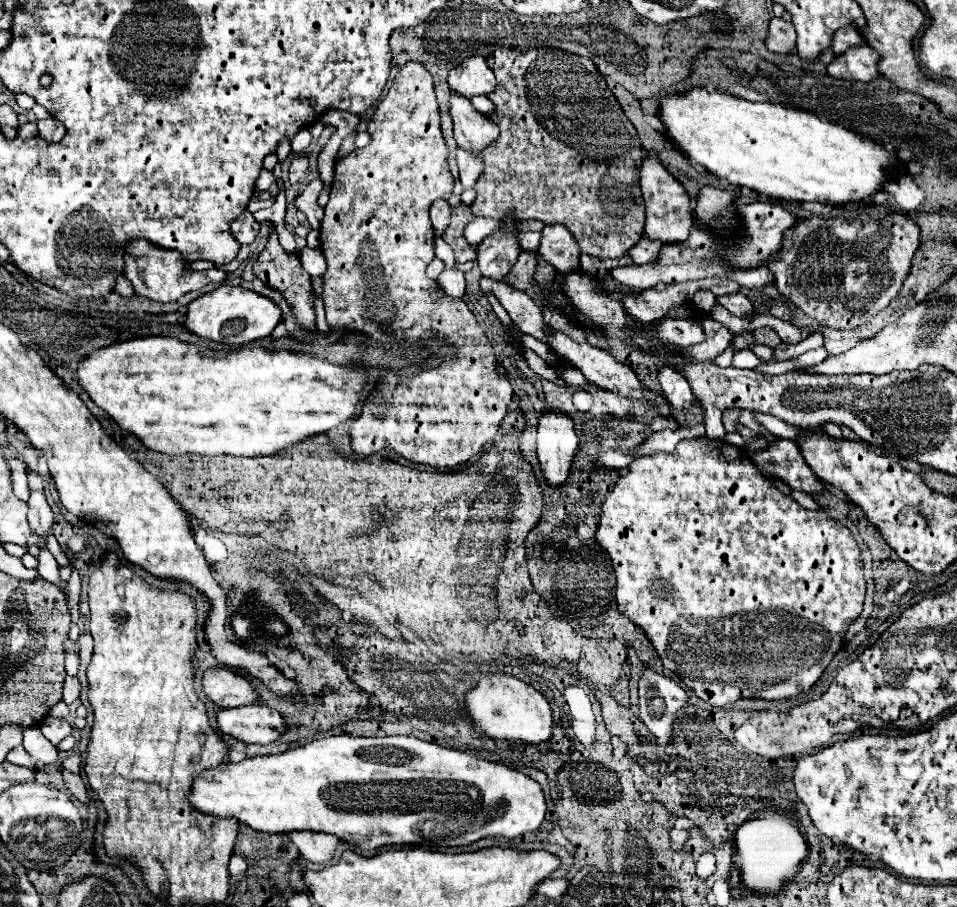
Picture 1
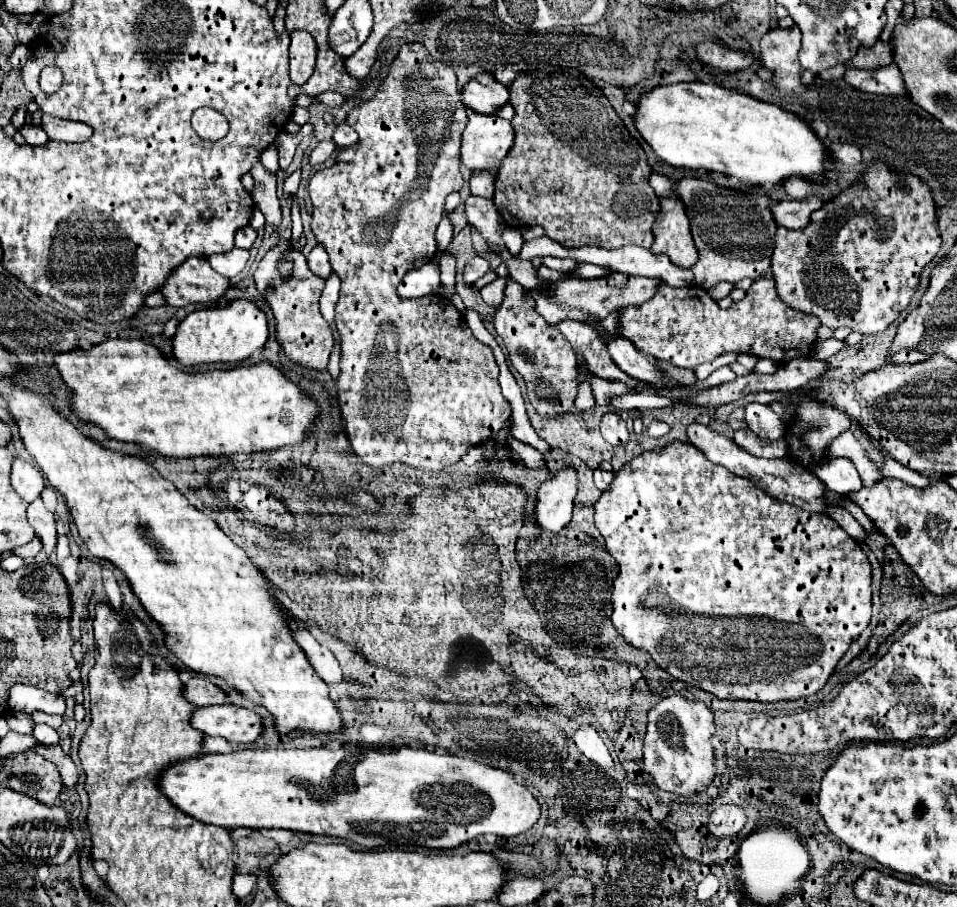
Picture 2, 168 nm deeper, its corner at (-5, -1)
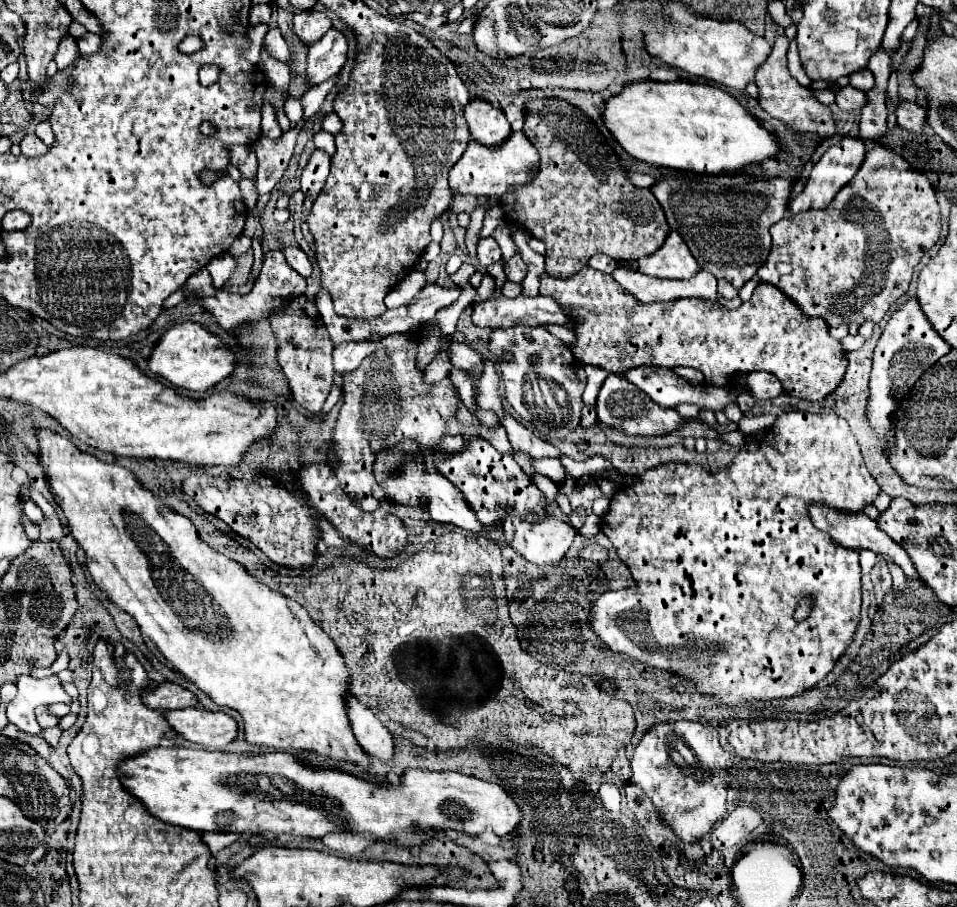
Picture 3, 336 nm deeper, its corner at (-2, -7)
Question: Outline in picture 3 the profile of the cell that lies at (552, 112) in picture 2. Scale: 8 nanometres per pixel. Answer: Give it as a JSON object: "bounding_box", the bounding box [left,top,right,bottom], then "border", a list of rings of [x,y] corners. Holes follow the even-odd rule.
{"bounding_box":[500,107,670,277],"border":[[[566,107],[566,111],[534,113],[526,109],[522,133],[536,147],[540,155],[538,171],[532,183],[522,187],[510,187],[500,197],[500,207],[504,209],[504,219],[510,225],[524,227],[532,237],[544,241],[546,245],[546,273],[552,277],[572,277],[576,275],[592,255],[604,253],[616,261],[638,261],[640,257],[652,255],[666,239],[670,227],[664,219],[664,211],[652,191],[638,189],[630,183],[628,169],[620,163],[614,149],[608,145],[598,125],[584,115],[578,107]]]}

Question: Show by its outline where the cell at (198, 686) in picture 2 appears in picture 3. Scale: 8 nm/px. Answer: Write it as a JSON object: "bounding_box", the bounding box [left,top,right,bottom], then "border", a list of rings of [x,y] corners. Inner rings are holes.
{"bounding_box":[142,683,198,711],"border":[[[176,683],[154,685],[142,693],[142,699],[150,709],[162,709],[162,711],[198,707],[198,697]]]}

